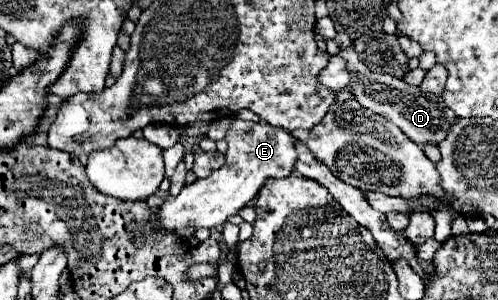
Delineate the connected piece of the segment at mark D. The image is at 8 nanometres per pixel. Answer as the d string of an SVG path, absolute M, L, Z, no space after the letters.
M347 47L339 53L345 61L347 61L347 67L353 75L351 79L351 91L355 95L355 99L361 103L361 107L385 117L387 121L395 123L413 143L417 145L439 145L447 133L449 133L449 127L453 127L453 123L457 123L457 115L445 105L445 101L439 97L439 95L433 95L433 93L423 93L419 87L413 87L409 83L405 83L403 79L399 77L393 77L393 75L379 75L379 73L371 73L361 61L359 61L359 55L355 53L353 47Z

